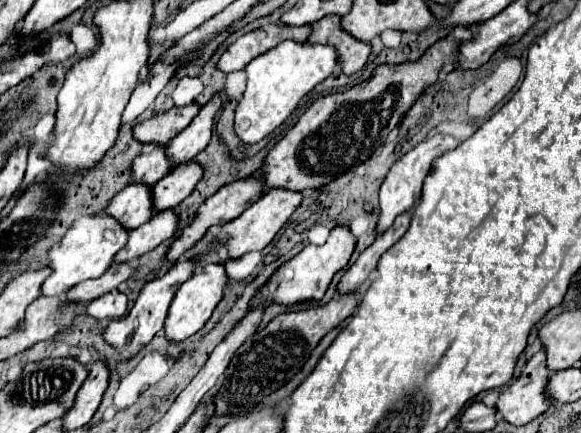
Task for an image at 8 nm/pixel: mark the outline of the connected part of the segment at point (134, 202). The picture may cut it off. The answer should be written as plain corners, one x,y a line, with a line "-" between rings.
142,182
128,184
124,190
120,190
112,198
112,202
106,208
106,214
120,218
120,222
124,222
128,230
132,230
152,218
154,214
152,198
154,198
152,186
142,184

